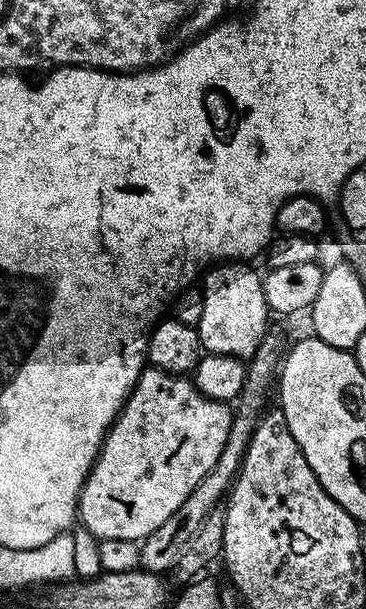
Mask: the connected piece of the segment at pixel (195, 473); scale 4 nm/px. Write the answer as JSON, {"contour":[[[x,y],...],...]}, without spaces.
{"contour":[[[153,366],[141,369],[138,374],[138,381],[130,389],[130,397],[123,403],[122,413],[114,417],[113,424],[109,425],[106,441],[98,449],[98,457],[96,462],[90,466],[88,478],[82,481],[82,493],[78,495],[78,503],[76,505],[77,519],[98,541],[111,540],[112,538],[124,538],[125,540],[136,540],[139,542],[145,540],[157,528],[164,526],[164,522],[168,522],[168,518],[172,518],[172,514],[176,514],[176,510],[180,510],[180,506],[184,506],[188,494],[192,494],[194,487],[214,469],[216,458],[220,458],[220,450],[224,450],[224,442],[228,442],[228,432],[232,430],[233,417],[234,414],[229,403],[221,400],[209,400],[207,396],[200,395],[198,389],[194,387],[193,379],[186,376],[173,376]]]}

